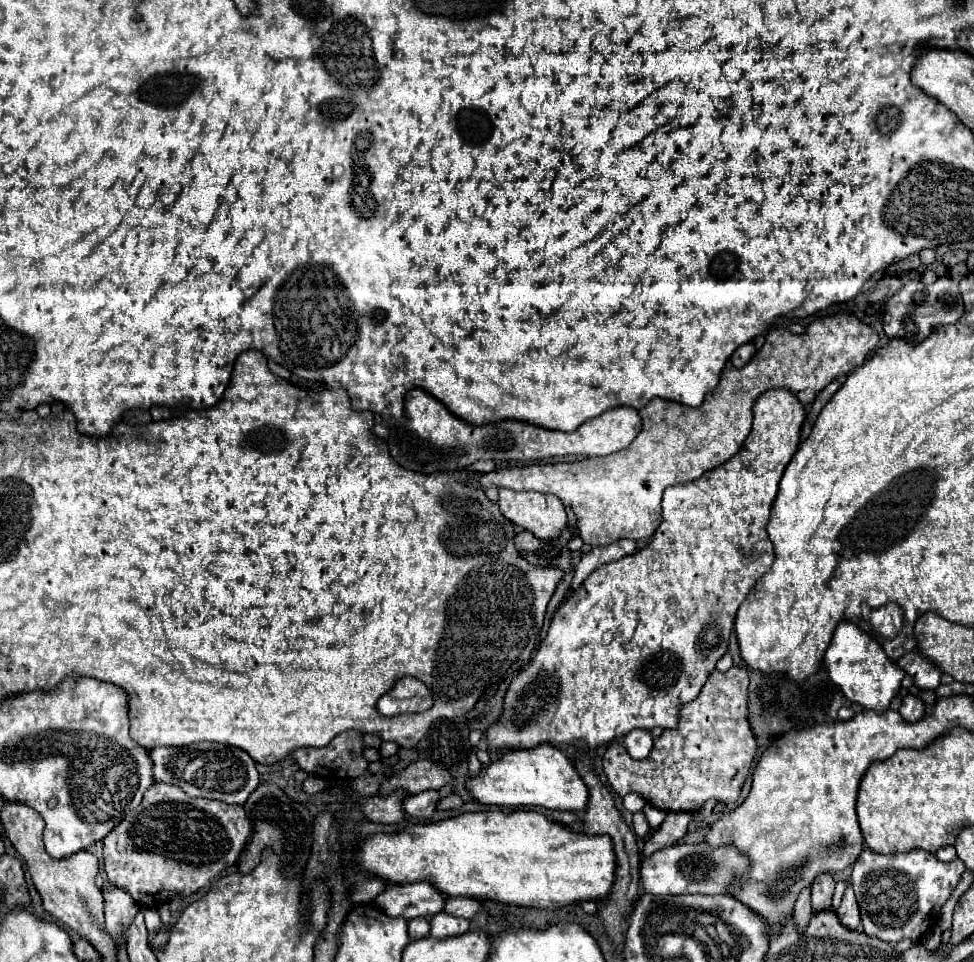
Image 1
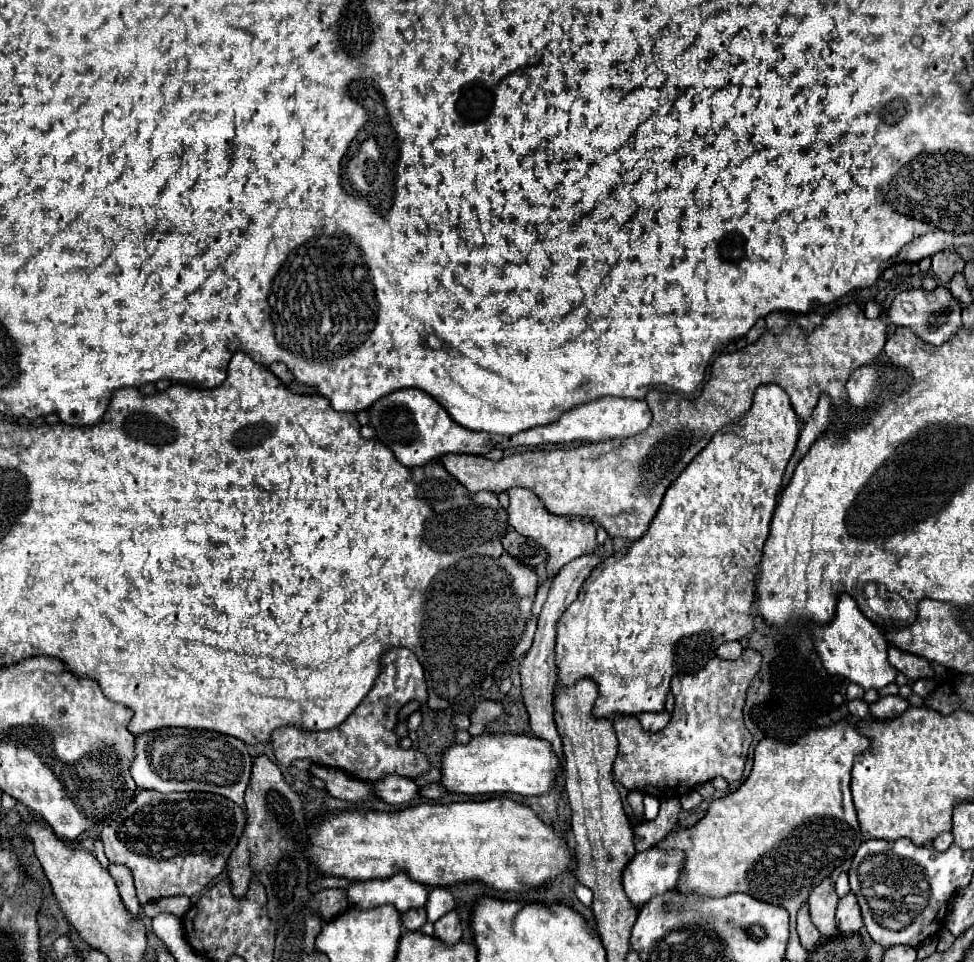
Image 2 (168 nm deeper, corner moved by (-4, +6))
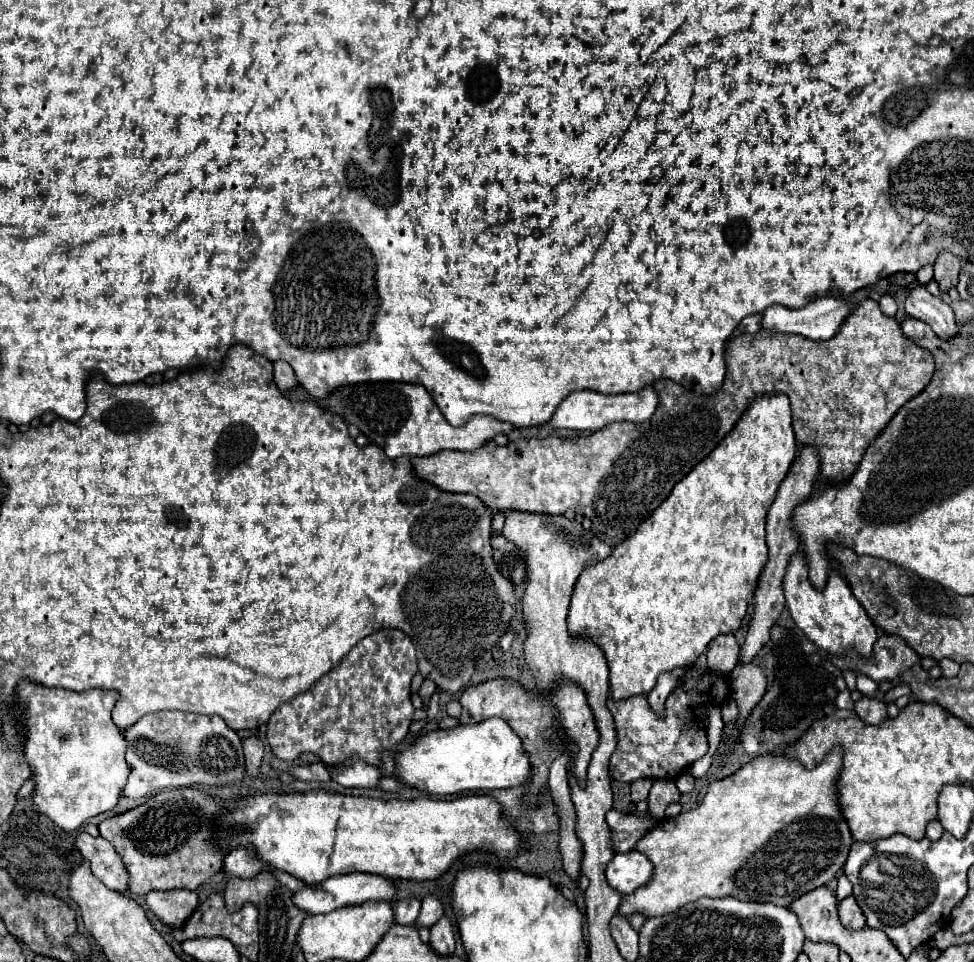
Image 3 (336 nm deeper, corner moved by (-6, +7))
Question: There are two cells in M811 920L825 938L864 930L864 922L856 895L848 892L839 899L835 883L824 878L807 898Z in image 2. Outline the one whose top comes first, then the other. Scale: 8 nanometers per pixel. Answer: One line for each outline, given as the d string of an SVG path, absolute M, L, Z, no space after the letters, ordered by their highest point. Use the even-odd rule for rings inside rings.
M829 877L824 878L818 886L813 888L807 898L811 920L825 938L839 935L835 914L839 897L835 890L835 883Z
M852 891L839 899L835 921L837 929L843 935L864 930L860 905Z

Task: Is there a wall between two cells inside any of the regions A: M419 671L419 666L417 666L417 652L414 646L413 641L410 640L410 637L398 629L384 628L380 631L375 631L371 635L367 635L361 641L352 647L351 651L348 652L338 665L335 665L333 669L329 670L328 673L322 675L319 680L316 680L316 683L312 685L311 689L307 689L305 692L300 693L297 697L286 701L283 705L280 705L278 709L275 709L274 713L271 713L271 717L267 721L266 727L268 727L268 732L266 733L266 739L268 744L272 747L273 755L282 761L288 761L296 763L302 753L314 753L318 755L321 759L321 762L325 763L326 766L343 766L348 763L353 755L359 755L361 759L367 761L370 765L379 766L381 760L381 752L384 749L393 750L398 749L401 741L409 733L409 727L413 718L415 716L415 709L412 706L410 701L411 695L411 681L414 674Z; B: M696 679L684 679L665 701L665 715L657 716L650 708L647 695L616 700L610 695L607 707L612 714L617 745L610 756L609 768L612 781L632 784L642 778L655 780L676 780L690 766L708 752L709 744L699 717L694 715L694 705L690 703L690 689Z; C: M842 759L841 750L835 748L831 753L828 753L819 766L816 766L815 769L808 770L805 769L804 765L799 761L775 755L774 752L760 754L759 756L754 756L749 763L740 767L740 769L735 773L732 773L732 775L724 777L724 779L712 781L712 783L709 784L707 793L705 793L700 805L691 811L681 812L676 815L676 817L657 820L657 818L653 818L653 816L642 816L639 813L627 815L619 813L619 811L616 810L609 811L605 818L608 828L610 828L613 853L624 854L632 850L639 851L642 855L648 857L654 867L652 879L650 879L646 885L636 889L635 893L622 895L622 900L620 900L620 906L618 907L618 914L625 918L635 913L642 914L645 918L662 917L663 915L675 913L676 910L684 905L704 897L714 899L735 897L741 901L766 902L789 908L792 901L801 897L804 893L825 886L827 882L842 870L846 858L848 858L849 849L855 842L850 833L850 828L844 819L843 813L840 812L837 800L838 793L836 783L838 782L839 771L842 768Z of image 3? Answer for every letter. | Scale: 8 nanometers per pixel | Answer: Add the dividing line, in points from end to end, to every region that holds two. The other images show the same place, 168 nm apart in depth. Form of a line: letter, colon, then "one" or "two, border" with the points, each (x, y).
A: one
B: one
C: two, border (659, 820), (633, 845), (634, 849)

